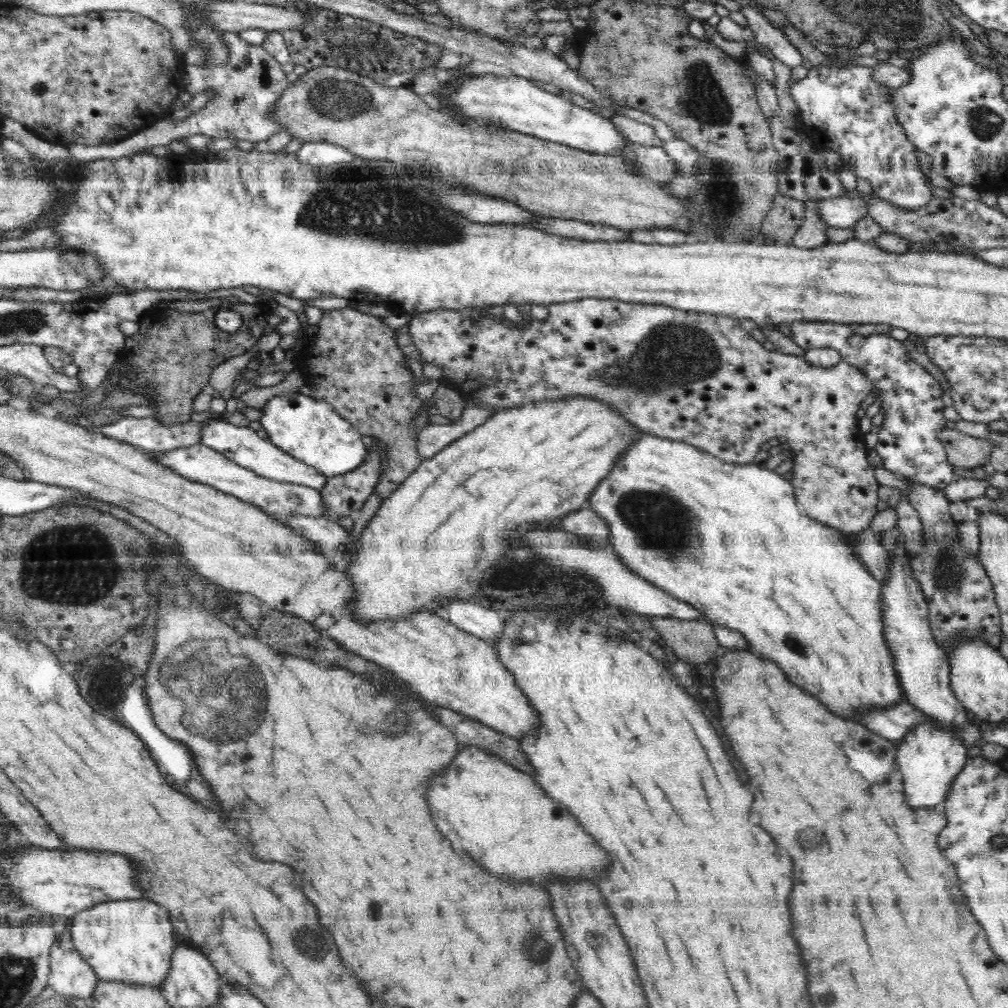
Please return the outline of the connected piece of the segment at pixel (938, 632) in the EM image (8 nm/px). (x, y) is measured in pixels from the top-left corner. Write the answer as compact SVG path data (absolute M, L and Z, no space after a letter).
M904 479L908 486L907 500L917 510L922 521L923 546L917 554L910 554L907 566L918 579L927 601L927 618L934 642L948 652L950 647L965 643L966 639L978 639L998 650L1000 638L1004 637L1001 614L994 599L993 584L978 557L969 554L958 538L956 521L949 511L950 501L944 491Z

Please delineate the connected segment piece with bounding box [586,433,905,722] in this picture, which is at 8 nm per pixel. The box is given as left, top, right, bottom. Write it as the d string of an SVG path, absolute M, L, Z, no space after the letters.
M642 433L641 438L633 442L632 447L622 455L606 478L598 483L586 500L586 506L608 523L610 534L608 544L614 550L618 550L621 561L628 568L632 568L638 576L646 578L648 582L652 582L654 586L675 596L676 599L694 606L708 619L708 622L742 633L746 637L750 650L778 664L784 670L784 674L790 678L790 682L800 686L804 692L816 696L834 714L857 722L859 716L868 709L873 711L905 700L900 676L897 675L896 658L893 656L892 649L889 648L888 640L885 639L884 610L886 606L881 596L882 585L861 563L856 548L844 542L843 533L810 518L797 507L791 482L790 476L779 475L763 465L726 463L688 443Z

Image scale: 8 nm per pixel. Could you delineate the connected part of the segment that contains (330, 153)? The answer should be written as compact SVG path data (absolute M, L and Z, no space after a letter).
M324 141L303 144L296 155L298 155L300 162L319 168L350 162L352 159L352 154L344 147Z

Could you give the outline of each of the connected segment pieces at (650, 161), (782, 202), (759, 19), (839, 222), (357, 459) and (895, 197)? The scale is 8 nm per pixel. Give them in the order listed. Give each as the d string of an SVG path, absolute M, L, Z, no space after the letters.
M630 142L624 155L626 160L636 164L638 174L652 182L664 183L678 174L675 160L670 158L661 146L649 147Z
M788 196L774 197L772 208L761 222L760 233L771 242L788 245L804 222L806 204Z
M748 5L741 7L740 12L747 18L748 27L754 33L754 40L758 44L766 46L781 63L786 64L790 69L802 66L802 55L780 29L776 29L767 20L766 16L759 13L756 9Z
M855 189L848 196L821 199L816 204L817 214L828 227L835 229L853 228L857 220L868 215L869 198L868 196L862 196Z
M298 393L274 396L261 411L262 416L258 421L266 430L269 441L288 455L319 470L324 476L344 475L370 460L369 450L362 443L362 435L324 399L310 399L310 396Z
M835 47L836 54L826 55L831 64L813 66L808 70L805 78L790 86L790 94L798 106L798 116L804 122L804 126L811 127L806 130L813 142L813 150L834 150L840 154L841 160L850 170L854 170L856 176L870 181L873 194L890 201L892 205L902 208L902 211L916 211L924 207L937 193L918 165L917 148L910 144L906 138L906 131L898 123L894 115L894 103L890 103L890 94L894 92L889 86L884 86L872 78L874 69L860 64L850 64L852 58L856 58L856 52L850 47Z

